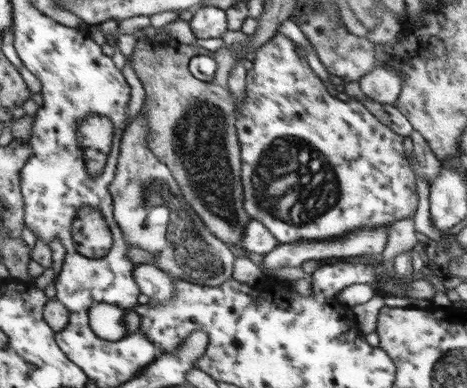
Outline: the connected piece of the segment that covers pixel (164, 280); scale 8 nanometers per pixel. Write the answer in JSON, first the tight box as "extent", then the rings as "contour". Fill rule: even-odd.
{"extent":[133,265,175,303],"contour":[[[137,265],[133,278],[141,293],[159,303],[167,303],[175,297],[175,280],[153,265]]]}

